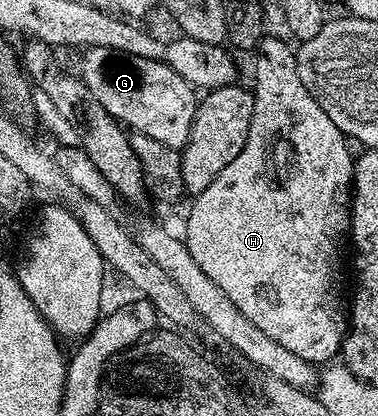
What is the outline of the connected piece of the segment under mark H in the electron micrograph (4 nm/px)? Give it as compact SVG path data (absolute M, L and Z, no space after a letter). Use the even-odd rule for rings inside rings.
M264 35L253 56L255 106L251 115L249 138L241 154L237 154L237 158L233 158L233 162L229 162L229 166L225 166L225 170L221 170L221 174L217 174L217 178L209 182L207 189L190 201L191 213L187 216L185 243L189 254L193 254L193 262L197 262L197 266L201 266L201 270L205 270L205 274L209 274L209 278L217 282L217 286L221 286L221 294L225 294L225 298L229 298L229 302L233 302L233 306L237 306L237 310L241 310L241 314L245 314L245 318L249 318L249 322L253 322L253 326L261 330L261 334L269 334L269 338L273 338L277 346L285 346L285 350L297 354L297 358L305 362L316 366L327 366L342 353L343 340L347 336L349 327L349 308L345 300L343 304L343 292L339 289L339 255L343 252L343 240L345 244L351 230L351 197L356 157L351 156L352 145L348 137L344 136L343 131L336 126L333 118L329 118L329 114L321 110L313 94L305 90L305 82L301 82L301 74L297 70L296 49L290 48L281 37L271 35Z

